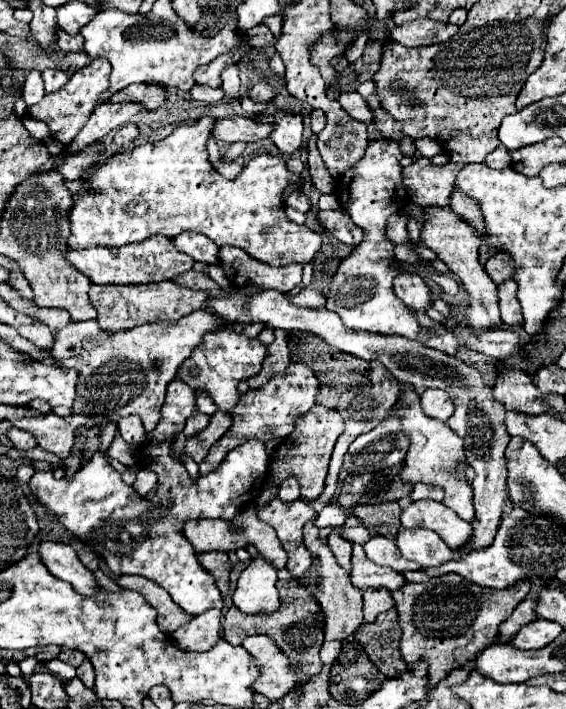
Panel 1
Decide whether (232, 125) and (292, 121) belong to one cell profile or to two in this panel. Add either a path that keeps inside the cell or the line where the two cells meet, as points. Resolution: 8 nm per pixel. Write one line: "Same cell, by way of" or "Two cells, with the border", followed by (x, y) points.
Two cells, with the border (244, 116), (252, 118), (252, 120), (255, 120), (259, 123), (274, 124), (275, 130), (272, 132), (272, 134), (270, 134), (269, 138)

